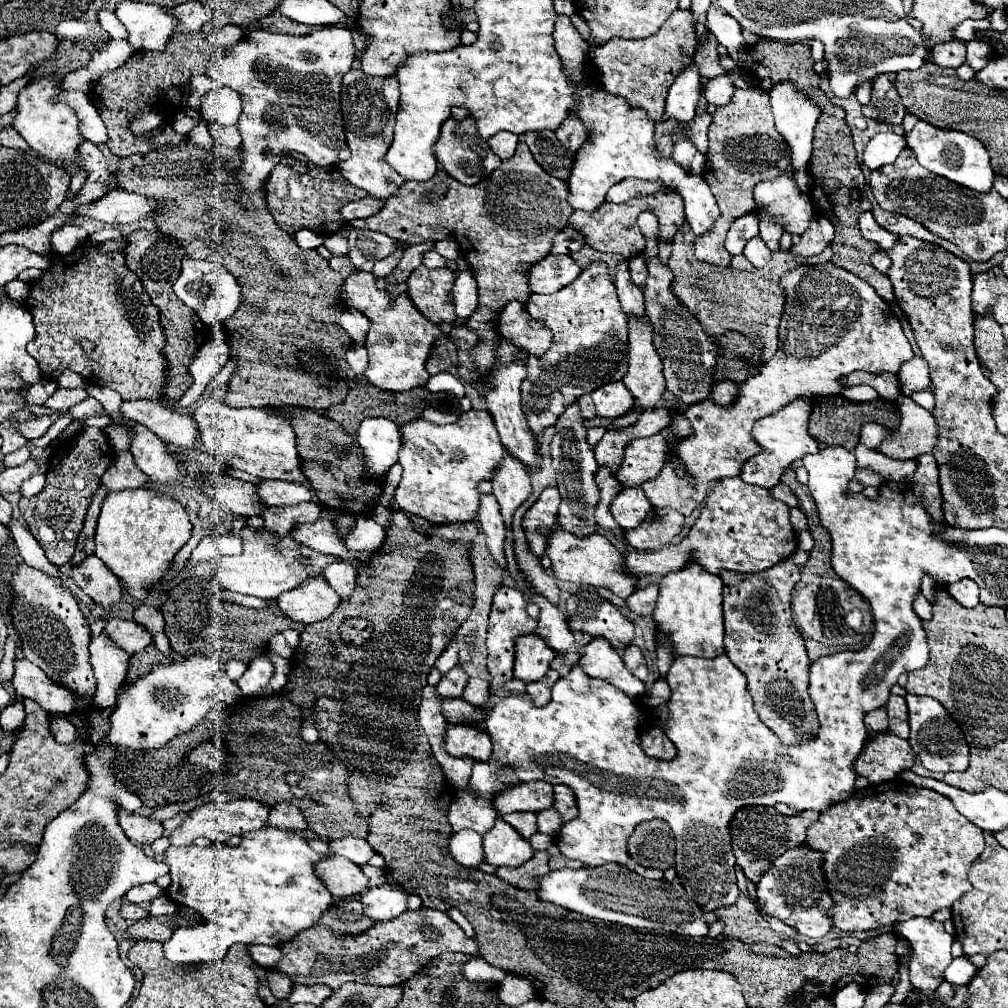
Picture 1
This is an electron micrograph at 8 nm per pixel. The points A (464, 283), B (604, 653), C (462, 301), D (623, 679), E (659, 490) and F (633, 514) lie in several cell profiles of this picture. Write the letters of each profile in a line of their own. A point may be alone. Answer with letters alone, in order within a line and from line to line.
A C
B D
E
F

